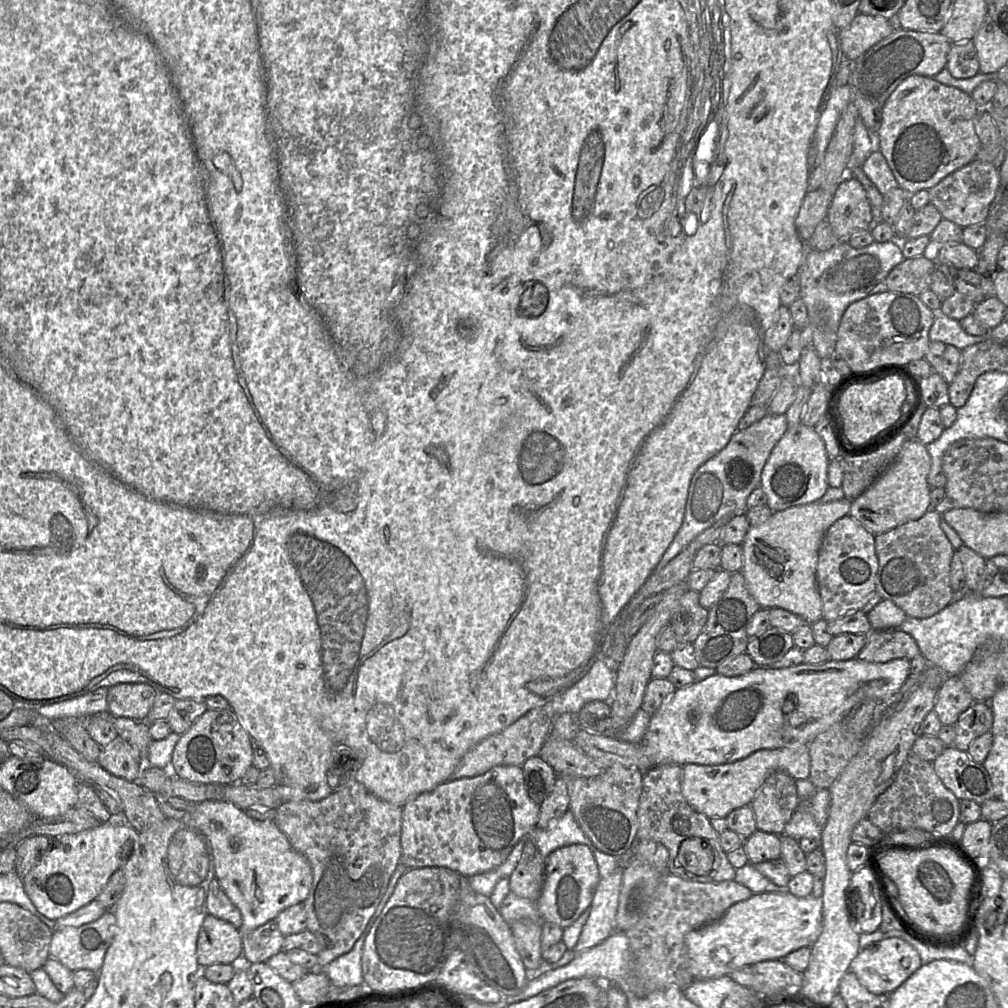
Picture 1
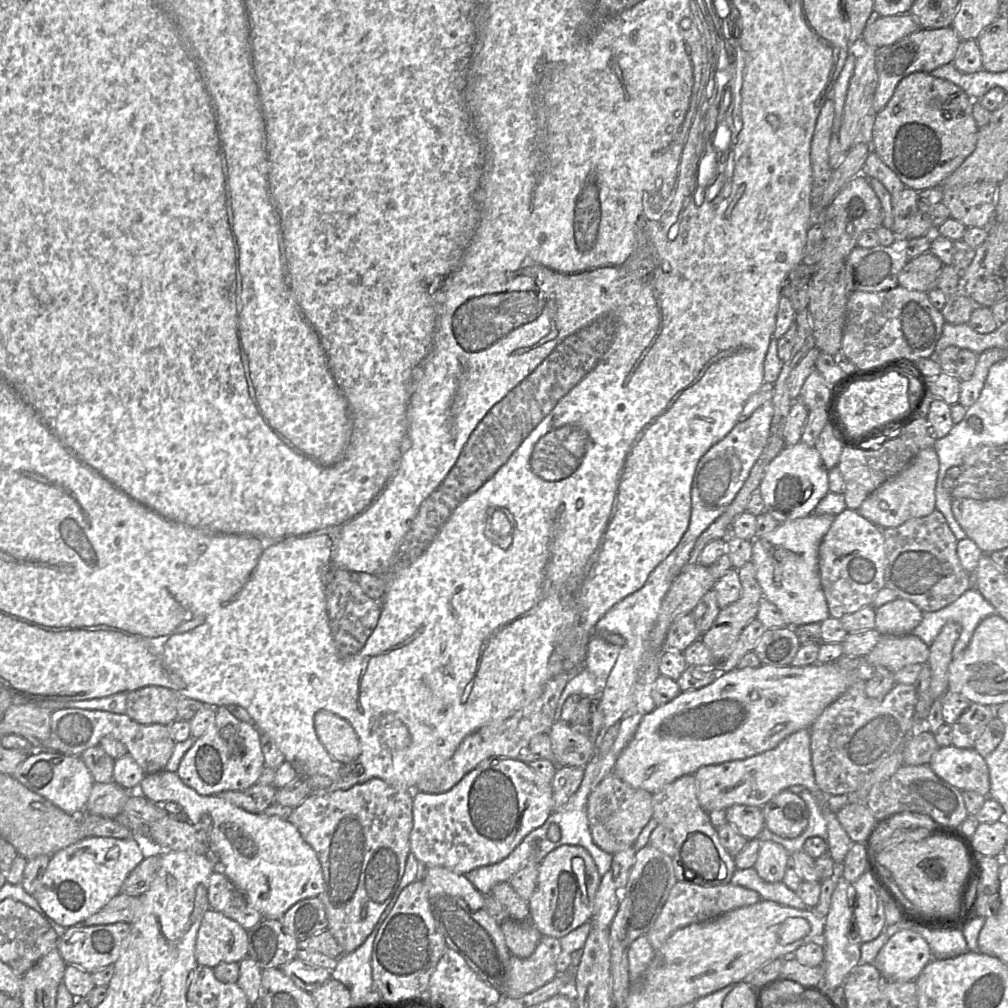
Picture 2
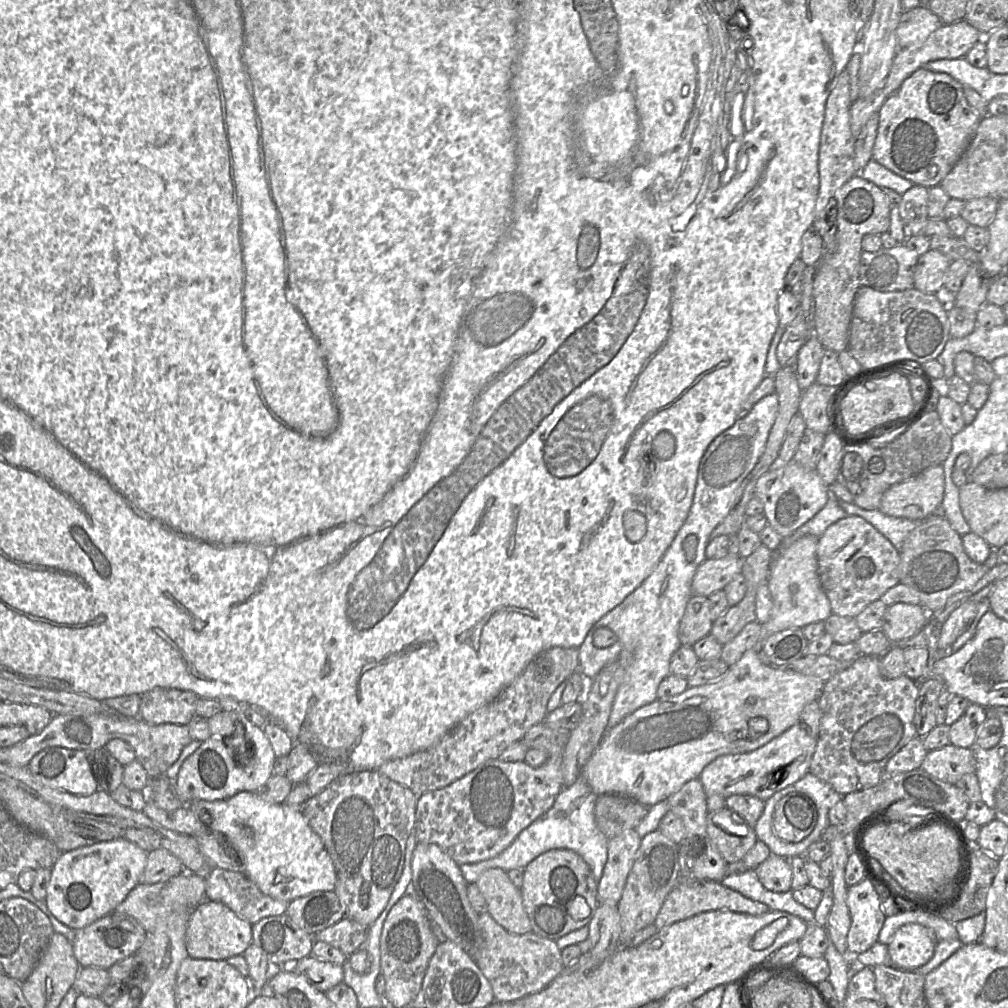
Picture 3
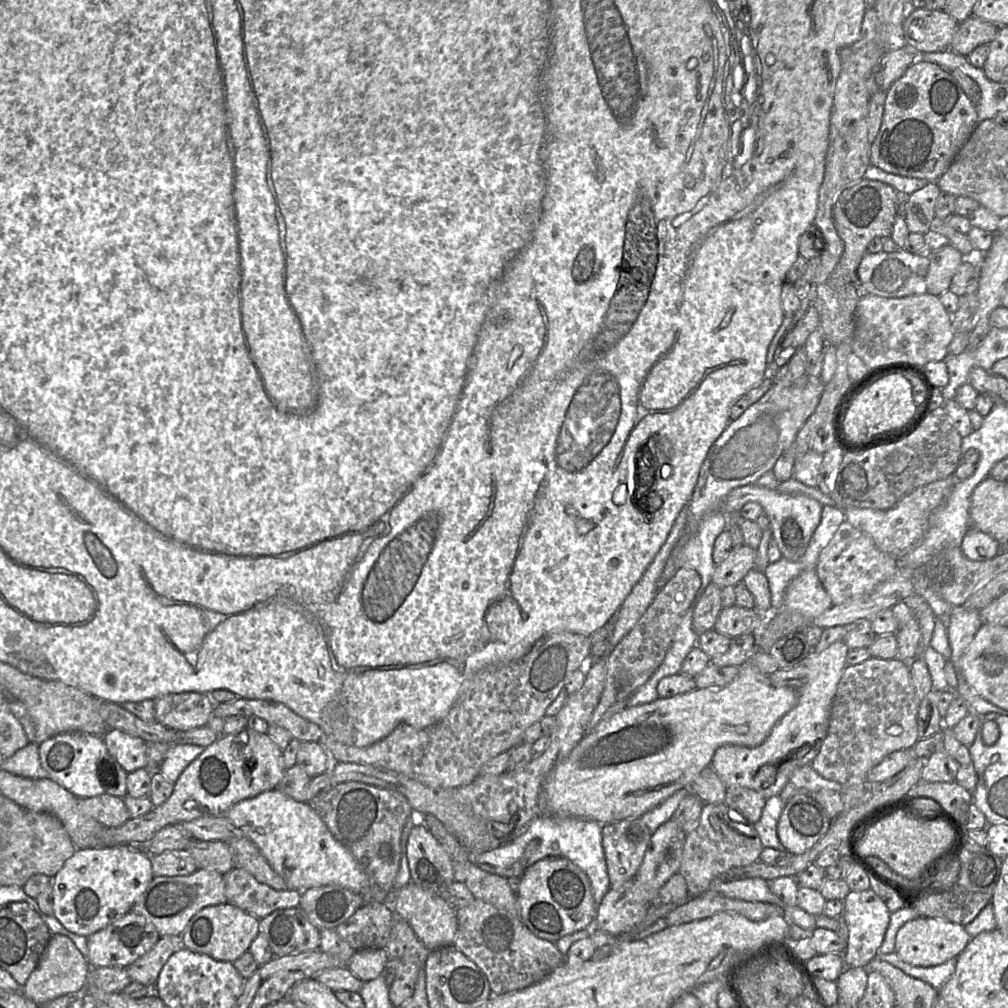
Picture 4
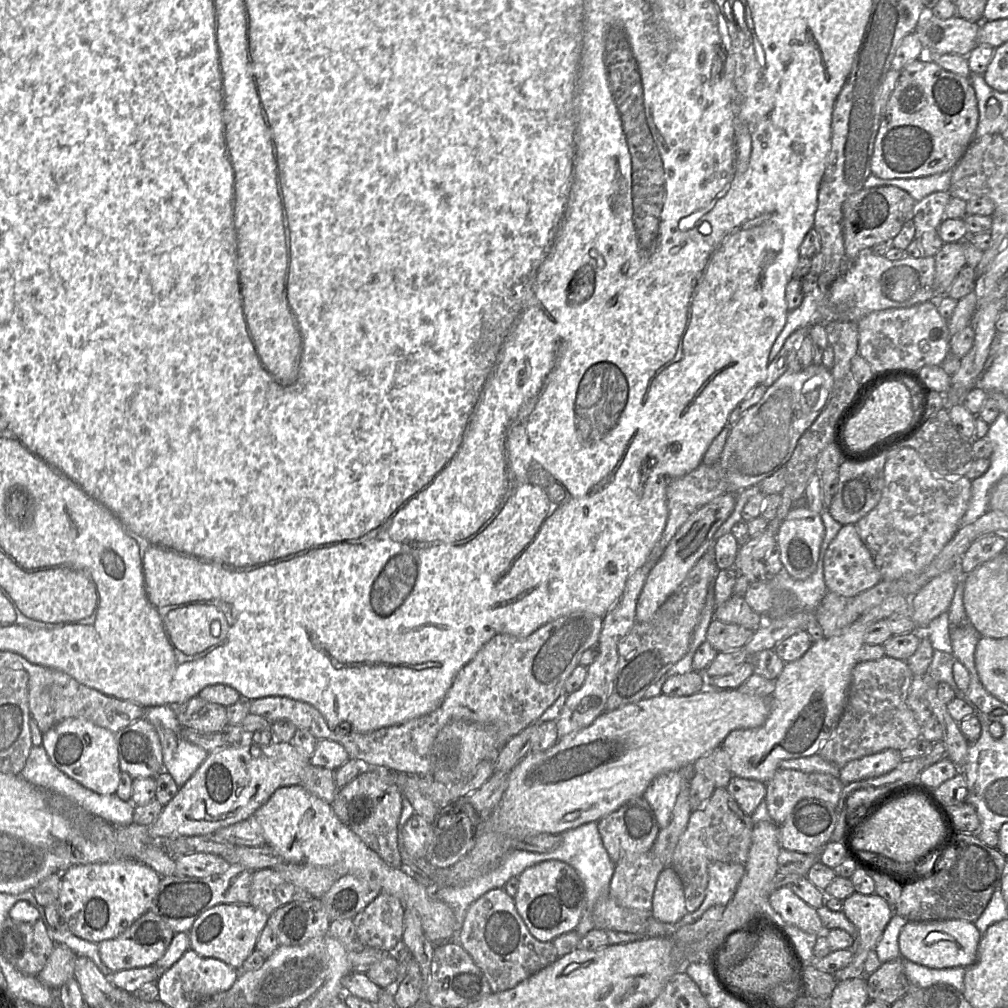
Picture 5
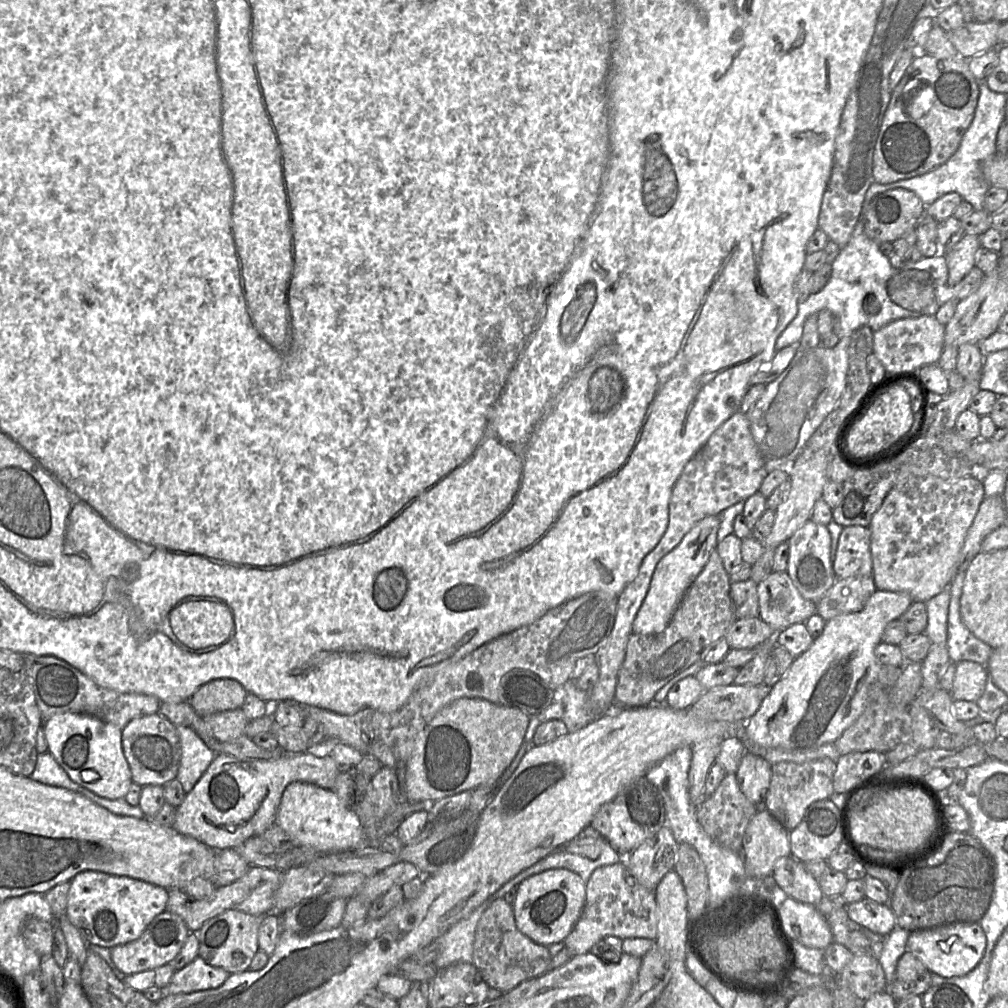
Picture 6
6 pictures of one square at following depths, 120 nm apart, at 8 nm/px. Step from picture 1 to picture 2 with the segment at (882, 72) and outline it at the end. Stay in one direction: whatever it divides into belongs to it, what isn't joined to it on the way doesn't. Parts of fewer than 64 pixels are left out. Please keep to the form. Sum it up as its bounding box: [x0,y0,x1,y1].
[872,27,961,113]

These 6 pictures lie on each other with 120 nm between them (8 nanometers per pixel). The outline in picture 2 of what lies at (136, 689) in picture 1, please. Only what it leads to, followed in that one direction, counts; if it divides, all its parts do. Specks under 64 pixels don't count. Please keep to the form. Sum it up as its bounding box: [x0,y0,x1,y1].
[125,686,182,725]

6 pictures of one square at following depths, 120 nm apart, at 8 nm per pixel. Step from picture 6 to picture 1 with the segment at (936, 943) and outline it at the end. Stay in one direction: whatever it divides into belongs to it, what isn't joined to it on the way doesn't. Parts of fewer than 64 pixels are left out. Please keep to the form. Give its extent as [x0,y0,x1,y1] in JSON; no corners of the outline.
[850,938,922,997]

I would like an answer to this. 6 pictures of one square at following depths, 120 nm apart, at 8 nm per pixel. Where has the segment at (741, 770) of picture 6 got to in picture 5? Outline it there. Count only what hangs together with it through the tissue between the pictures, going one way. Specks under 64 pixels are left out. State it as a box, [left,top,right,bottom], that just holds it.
[726,776,766,817]

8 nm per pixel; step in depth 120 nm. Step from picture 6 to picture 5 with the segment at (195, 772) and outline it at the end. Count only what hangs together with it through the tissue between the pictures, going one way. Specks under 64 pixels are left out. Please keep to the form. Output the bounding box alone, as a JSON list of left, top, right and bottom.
[144,706,209,788]

